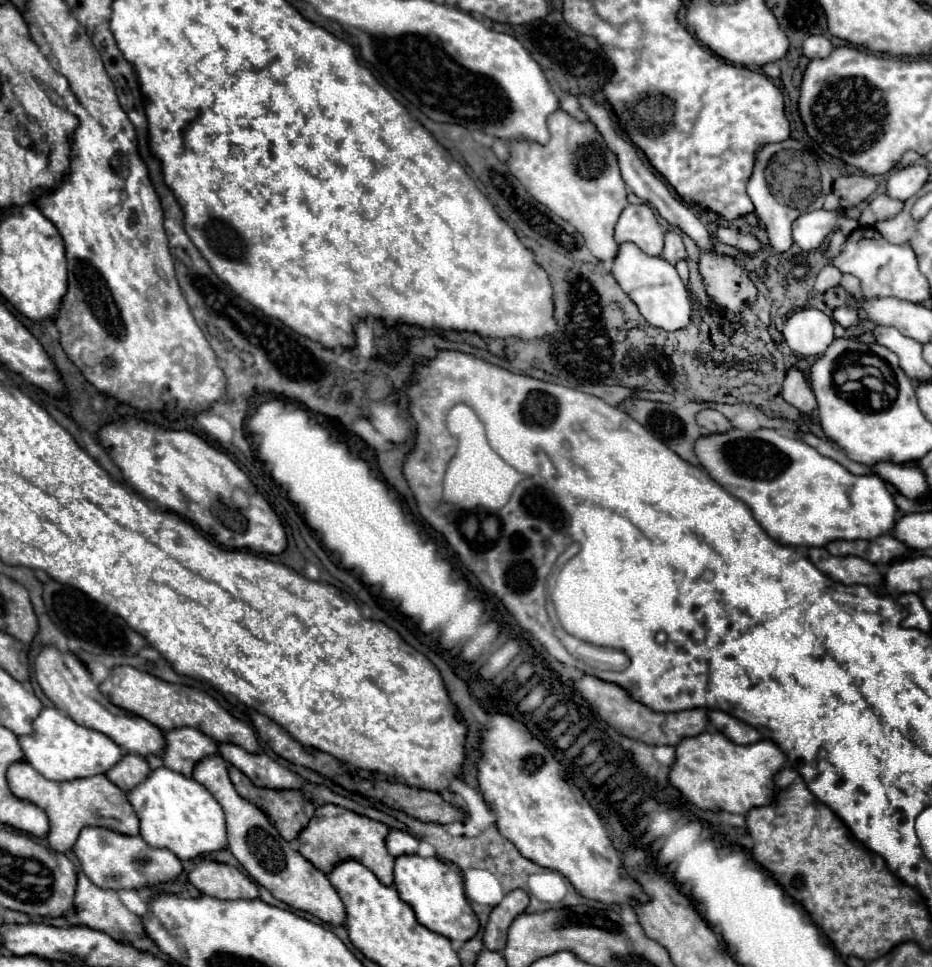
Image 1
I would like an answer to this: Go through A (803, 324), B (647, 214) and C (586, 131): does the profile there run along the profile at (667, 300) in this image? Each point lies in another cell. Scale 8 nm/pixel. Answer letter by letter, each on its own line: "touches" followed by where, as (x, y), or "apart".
A: apart
B: touches (639, 248)
C: touches (615, 255)

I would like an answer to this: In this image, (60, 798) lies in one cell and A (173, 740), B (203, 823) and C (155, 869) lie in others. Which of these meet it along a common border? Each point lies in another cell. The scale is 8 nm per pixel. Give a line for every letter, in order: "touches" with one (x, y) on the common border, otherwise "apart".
A: apart
B: touches (135, 812)
C: touches (101, 827)

